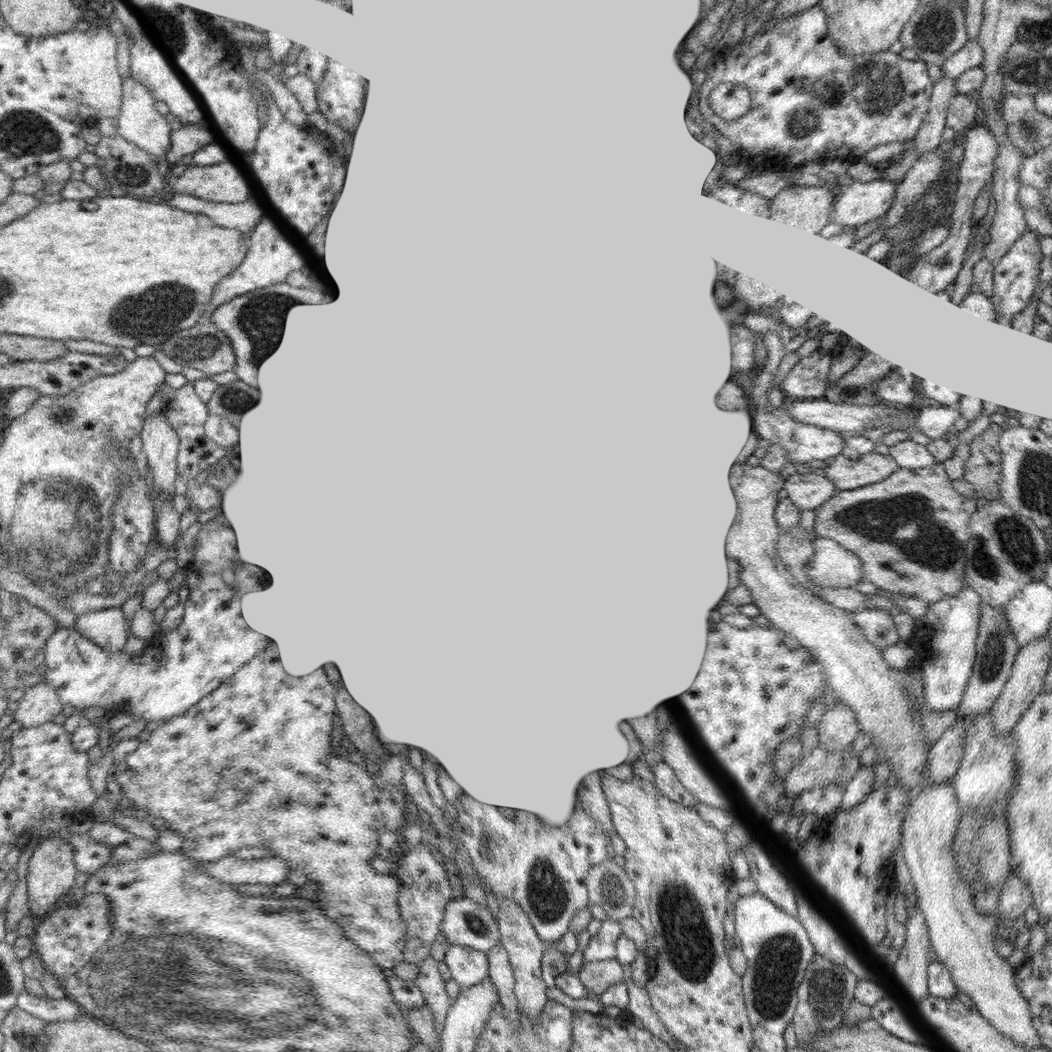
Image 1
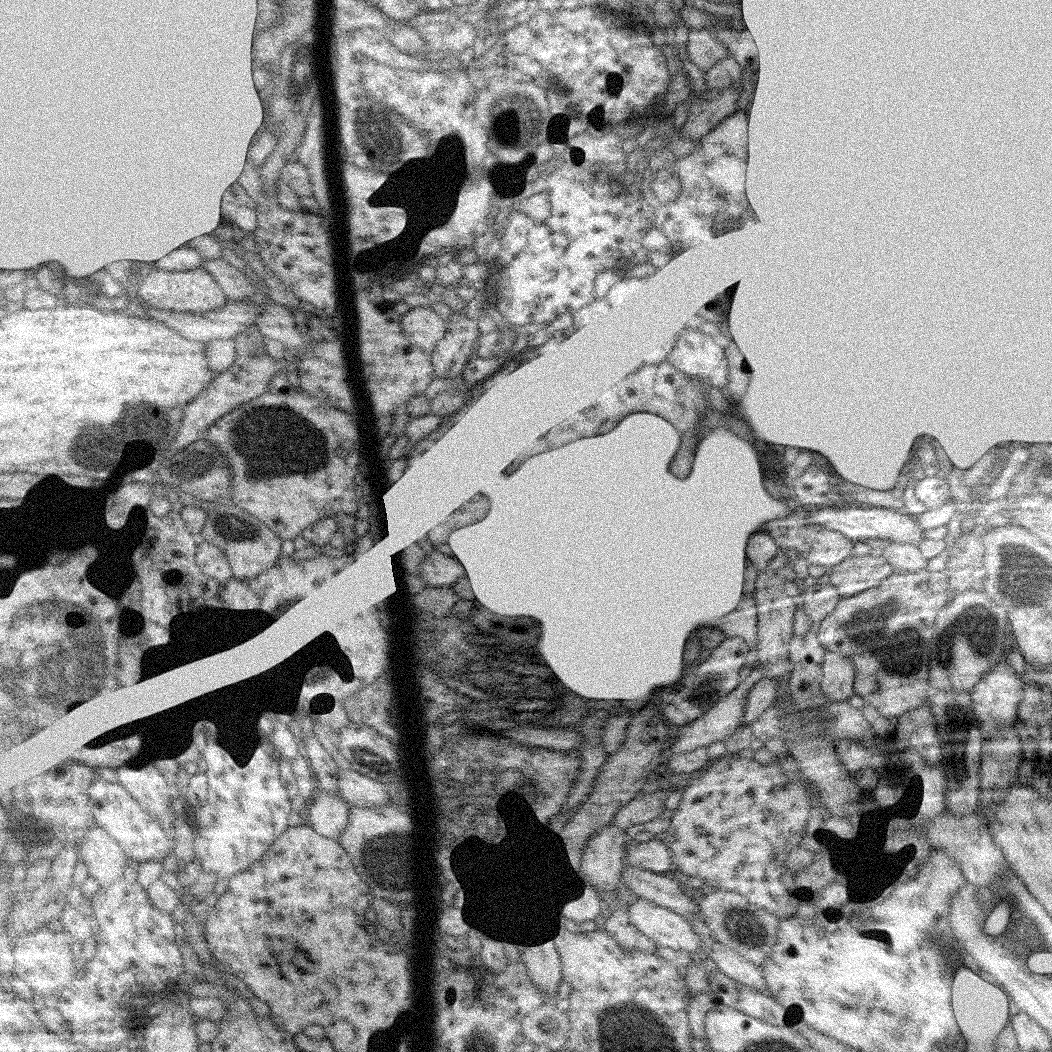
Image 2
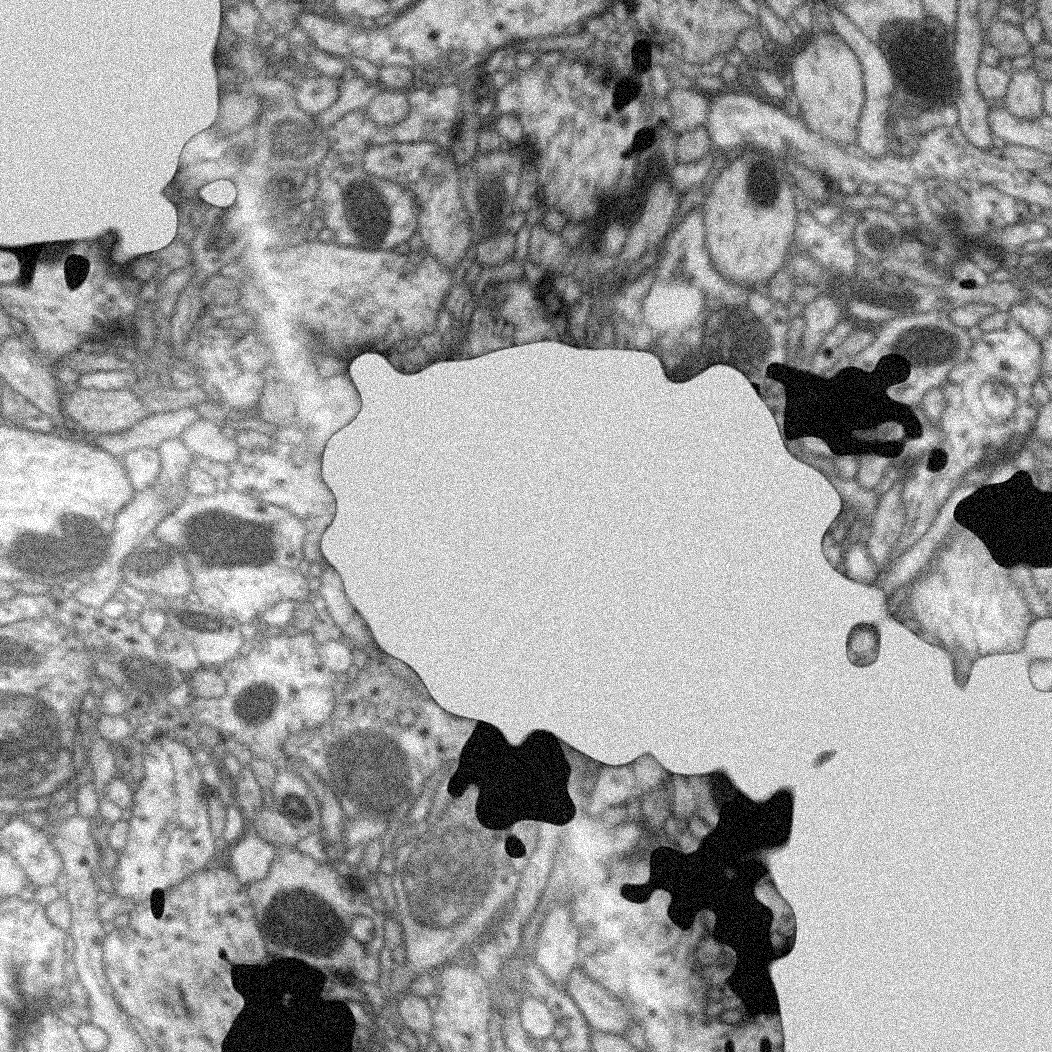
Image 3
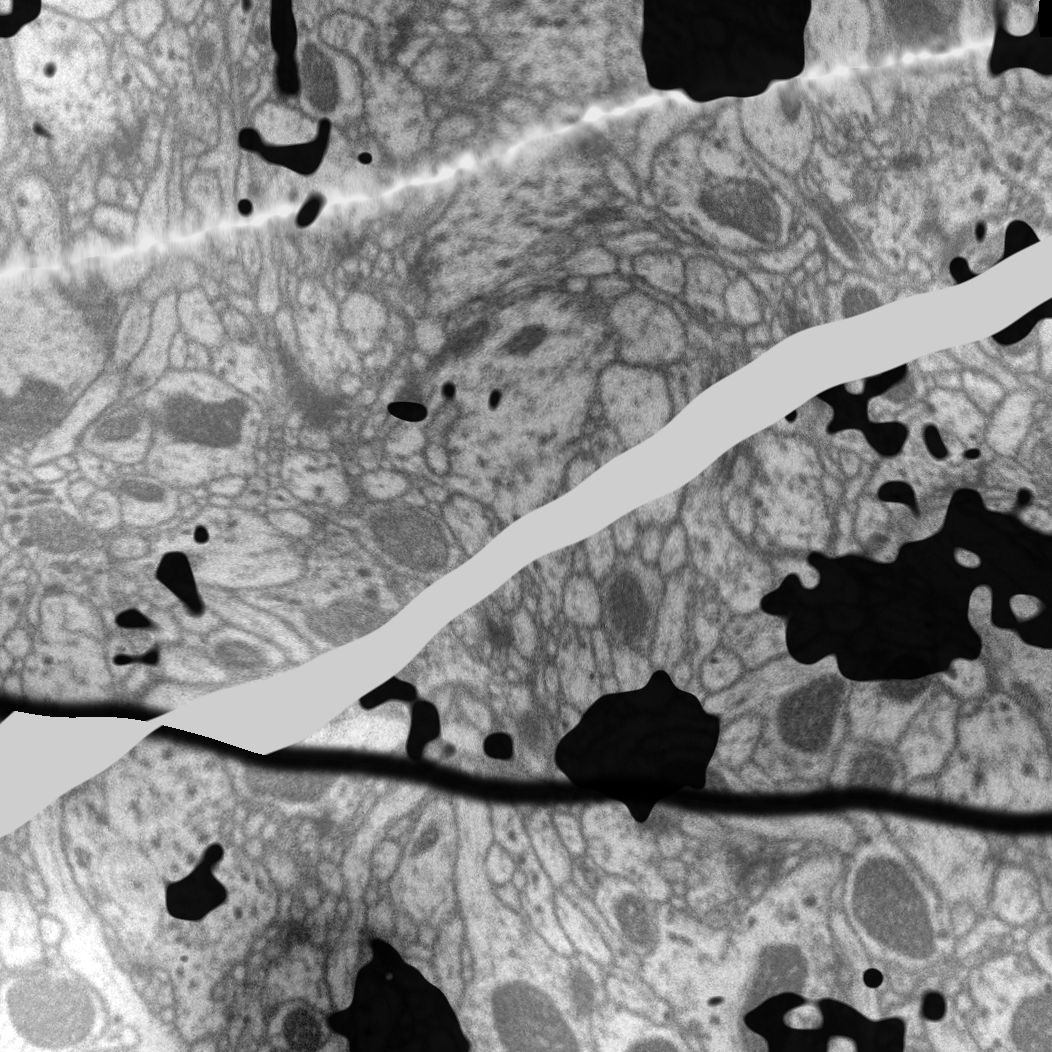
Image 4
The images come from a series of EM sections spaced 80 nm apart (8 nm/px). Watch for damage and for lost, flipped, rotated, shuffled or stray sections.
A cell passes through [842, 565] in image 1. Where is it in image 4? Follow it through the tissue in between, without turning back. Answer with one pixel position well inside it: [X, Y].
[738, 736]

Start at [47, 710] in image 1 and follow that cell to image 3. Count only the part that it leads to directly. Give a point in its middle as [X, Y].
[4, 875]

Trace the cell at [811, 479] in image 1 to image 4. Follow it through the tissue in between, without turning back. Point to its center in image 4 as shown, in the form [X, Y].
[718, 671]

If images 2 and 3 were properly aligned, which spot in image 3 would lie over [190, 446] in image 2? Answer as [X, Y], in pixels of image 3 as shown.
[132, 551]

